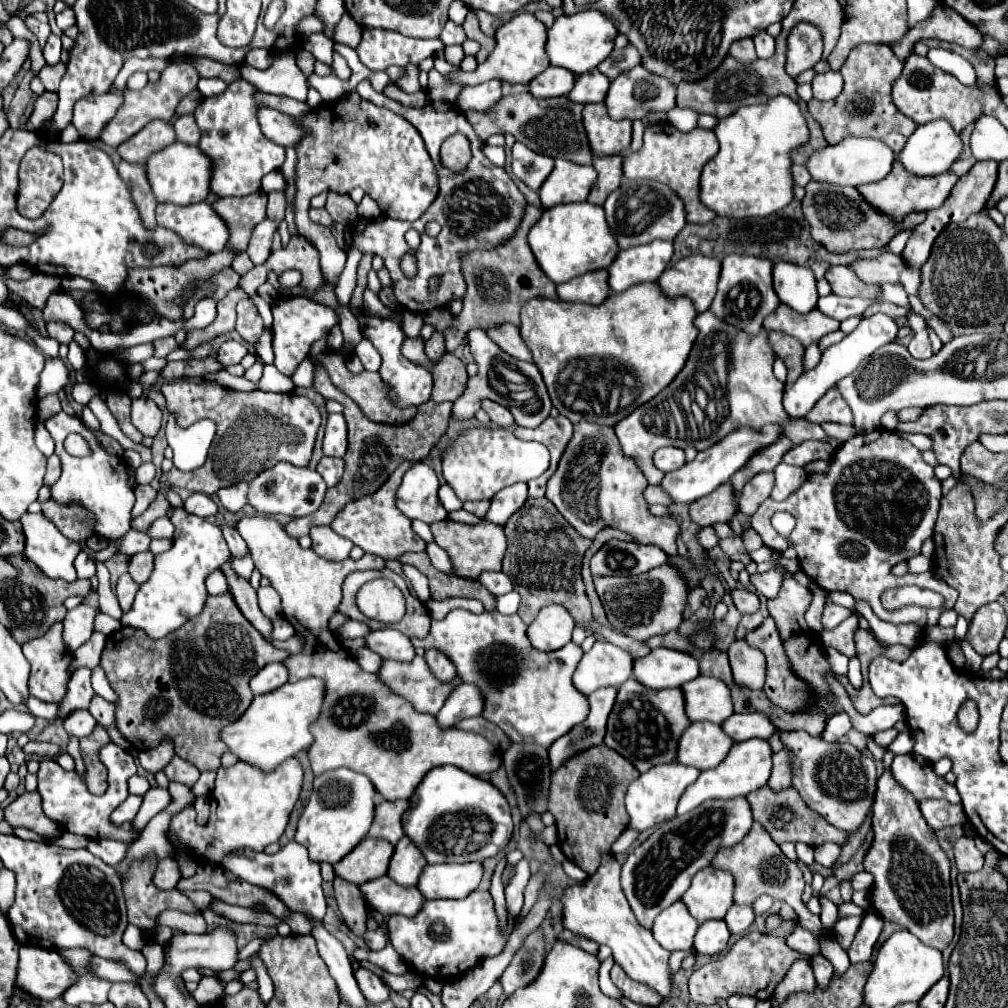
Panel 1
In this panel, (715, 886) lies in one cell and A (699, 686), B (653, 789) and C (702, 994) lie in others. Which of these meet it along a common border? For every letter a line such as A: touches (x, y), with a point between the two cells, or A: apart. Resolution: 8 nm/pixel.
A: apart
B: apart
C: apart

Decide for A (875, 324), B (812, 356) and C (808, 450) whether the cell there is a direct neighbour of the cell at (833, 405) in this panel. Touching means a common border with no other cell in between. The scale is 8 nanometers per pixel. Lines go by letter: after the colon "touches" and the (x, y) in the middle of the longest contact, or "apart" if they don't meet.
A: touches (817, 401)
B: apart
C: apart

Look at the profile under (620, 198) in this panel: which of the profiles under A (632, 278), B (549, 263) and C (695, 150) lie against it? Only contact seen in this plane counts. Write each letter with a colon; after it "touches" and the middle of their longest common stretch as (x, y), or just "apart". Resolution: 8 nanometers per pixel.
A: touches (646, 243)
B: touches (610, 228)
C: touches (667, 186)

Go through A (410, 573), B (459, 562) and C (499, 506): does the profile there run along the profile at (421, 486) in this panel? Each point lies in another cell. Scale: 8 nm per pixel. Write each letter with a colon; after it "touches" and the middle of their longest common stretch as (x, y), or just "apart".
A: apart
B: touches (437, 520)
C: apart

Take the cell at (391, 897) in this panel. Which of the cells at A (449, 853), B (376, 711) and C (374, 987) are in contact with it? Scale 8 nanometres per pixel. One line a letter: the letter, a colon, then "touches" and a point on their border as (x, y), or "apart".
A: apart
B: apart
C: apart

